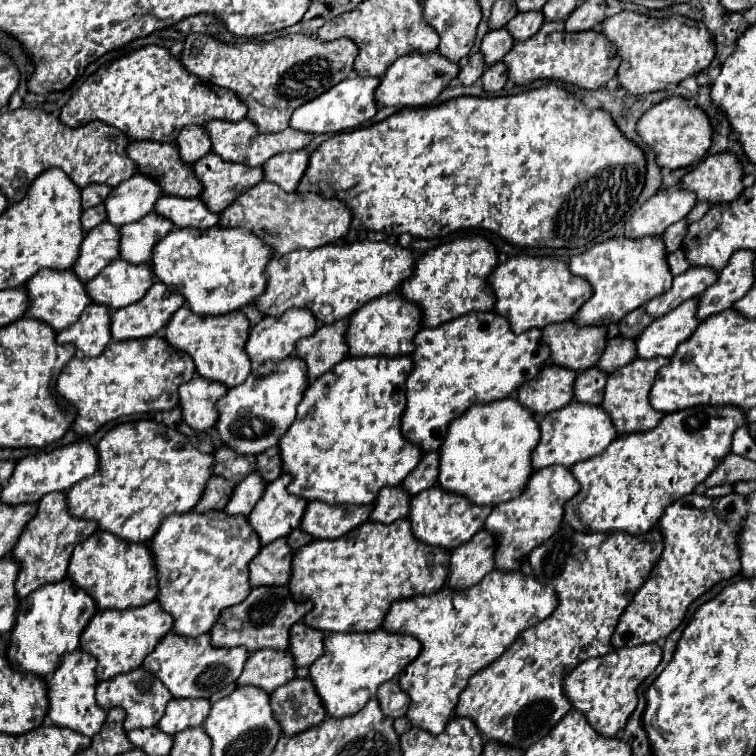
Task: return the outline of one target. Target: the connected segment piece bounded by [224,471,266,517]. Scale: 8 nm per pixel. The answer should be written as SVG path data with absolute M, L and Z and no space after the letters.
M256 471L250 473L244 481L238 483L238 487L234 489L232 499L224 511L232 513L232 515L248 517L250 511L254 509L254 505L258 503L258 499L262 497L264 489L266 489L266 481L262 479L262 475L256 475Z

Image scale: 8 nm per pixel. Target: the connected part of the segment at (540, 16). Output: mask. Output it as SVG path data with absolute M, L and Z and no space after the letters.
M528 11L528 13L518 13L514 19L510 19L510 23L506 25L506 29L510 33L514 33L516 41L528 39L532 37L544 23L544 13L542 11Z

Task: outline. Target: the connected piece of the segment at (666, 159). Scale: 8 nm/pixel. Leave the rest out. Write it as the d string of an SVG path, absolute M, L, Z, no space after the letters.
M678 95L668 97L648 109L638 121L638 133L654 149L658 165L668 169L680 169L702 161L712 143L712 125L706 111L698 105L690 105L684 97Z

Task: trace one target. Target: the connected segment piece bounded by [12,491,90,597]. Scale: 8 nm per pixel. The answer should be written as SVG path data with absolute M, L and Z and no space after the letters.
M56 491L52 495L44 495L40 499L40 507L38 507L36 517L28 523L28 527L24 529L16 547L12 549L14 559L18 559L22 565L22 571L16 581L18 597L26 597L28 593L36 591L44 583L66 579L68 563L70 563L74 547L88 537L90 537L88 535L88 521L76 519L68 513L66 491Z

